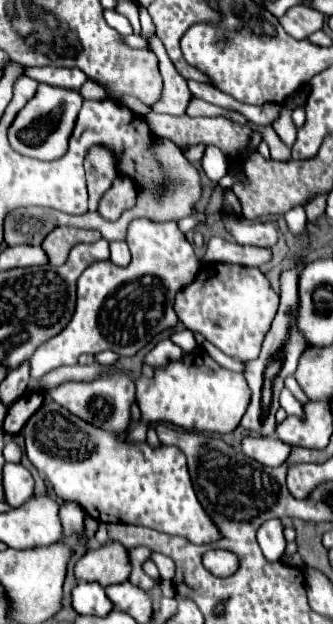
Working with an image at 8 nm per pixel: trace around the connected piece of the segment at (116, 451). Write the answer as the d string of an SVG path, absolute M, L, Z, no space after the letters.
M46 400L26 422L24 426L26 436L26 454L30 462L36 466L40 474L48 478L52 490L62 500L74 500L82 504L82 508L102 524L122 522L134 526L146 526L164 534L188 538L194 544L210 544L220 540L220 532L212 518L206 514L202 504L196 498L192 488L192 480L186 470L186 456L180 448L172 446L156 446L152 448L148 442L126 442L120 434L104 432L104 428L96 428L78 416L72 416L64 406L56 404L54 400Z

